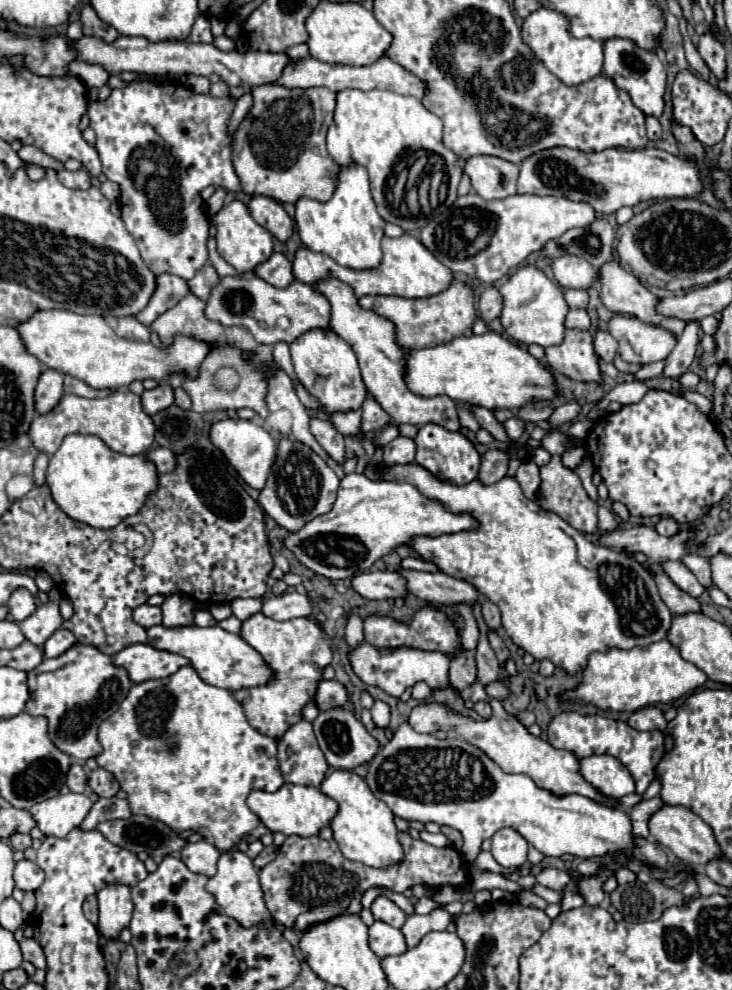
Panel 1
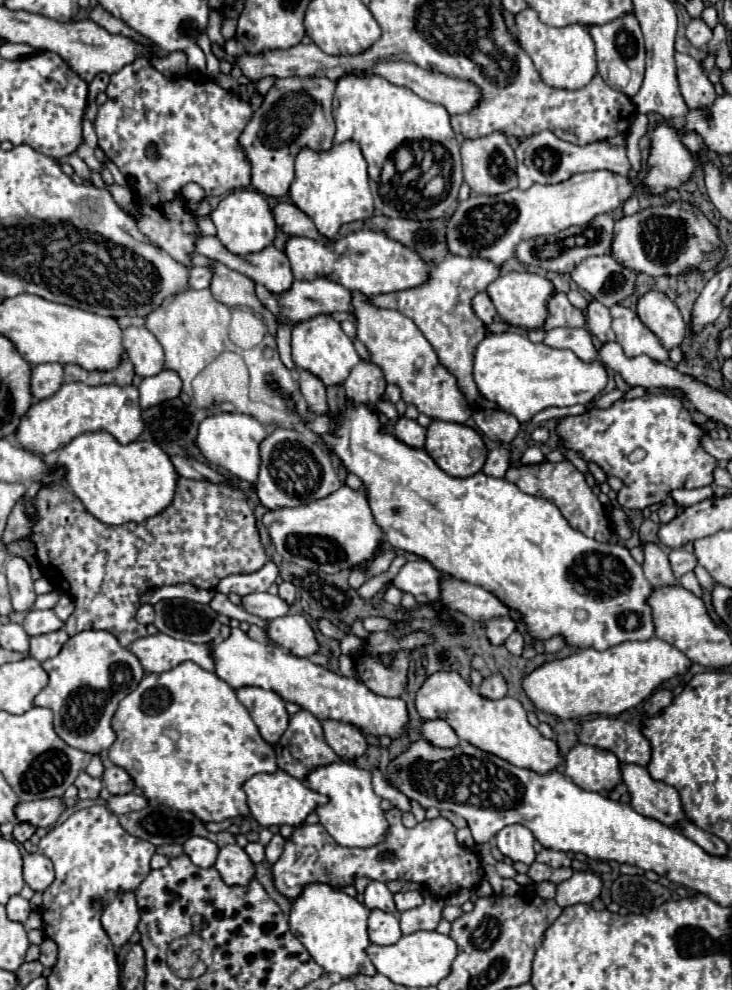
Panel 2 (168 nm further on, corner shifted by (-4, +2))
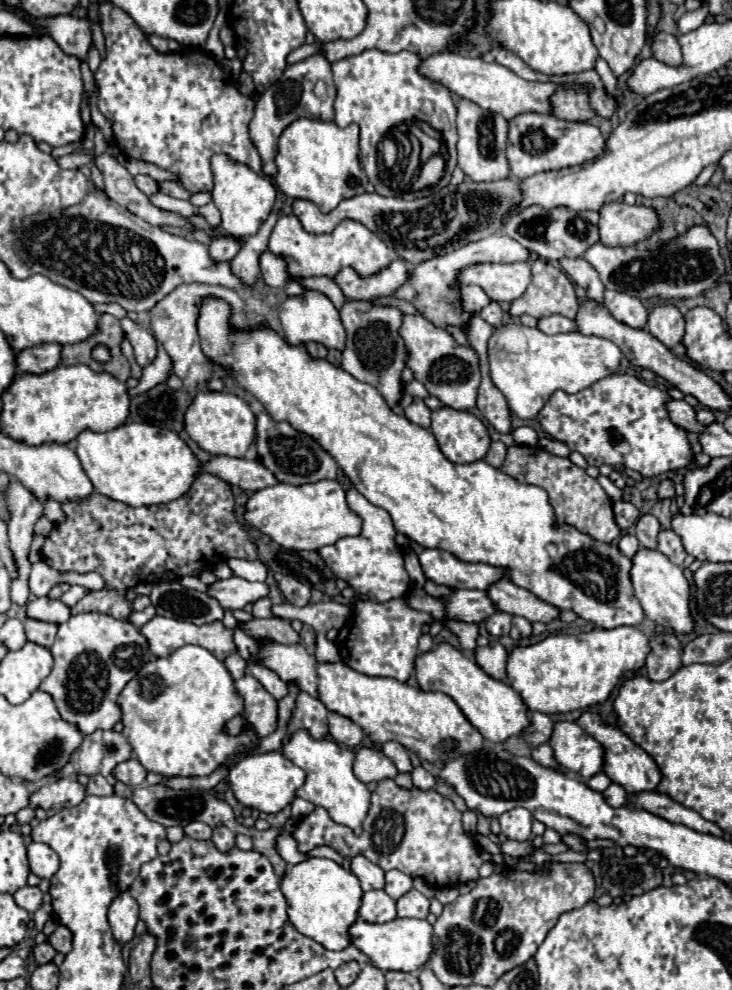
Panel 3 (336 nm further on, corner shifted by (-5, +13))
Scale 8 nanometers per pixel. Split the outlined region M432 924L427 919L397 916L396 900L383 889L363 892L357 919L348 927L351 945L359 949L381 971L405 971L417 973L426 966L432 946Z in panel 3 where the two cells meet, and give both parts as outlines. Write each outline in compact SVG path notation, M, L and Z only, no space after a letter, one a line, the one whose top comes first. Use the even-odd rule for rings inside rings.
M383 889L363 892L357 919L368 923L386 923L397 917L396 900Z
M396 917L386 923L368 923L356 919L348 927L348 936L351 938L351 945L359 949L362 954L368 957L371 964L374 964L381 971L405 971L417 973L423 966L426 966L430 953L434 950L432 946L432 924L427 919Z

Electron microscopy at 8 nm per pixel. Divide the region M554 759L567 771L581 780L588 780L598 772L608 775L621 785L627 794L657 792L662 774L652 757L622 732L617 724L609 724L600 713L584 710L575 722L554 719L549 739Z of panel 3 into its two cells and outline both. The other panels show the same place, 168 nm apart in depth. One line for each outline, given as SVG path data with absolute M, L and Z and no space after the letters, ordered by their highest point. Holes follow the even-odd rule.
M584 710L582 715L575 720L577 725L580 725L589 733L600 745L604 748L604 765L603 773L608 775L609 779L615 784L621 785L627 791L627 794L641 792L657 792L659 788L662 774L658 769L652 757L638 747L634 741L622 732L617 724L609 724L604 720L600 713L595 713L589 710Z
M554 719L549 741L563 771L581 780L603 772L604 748L576 722Z

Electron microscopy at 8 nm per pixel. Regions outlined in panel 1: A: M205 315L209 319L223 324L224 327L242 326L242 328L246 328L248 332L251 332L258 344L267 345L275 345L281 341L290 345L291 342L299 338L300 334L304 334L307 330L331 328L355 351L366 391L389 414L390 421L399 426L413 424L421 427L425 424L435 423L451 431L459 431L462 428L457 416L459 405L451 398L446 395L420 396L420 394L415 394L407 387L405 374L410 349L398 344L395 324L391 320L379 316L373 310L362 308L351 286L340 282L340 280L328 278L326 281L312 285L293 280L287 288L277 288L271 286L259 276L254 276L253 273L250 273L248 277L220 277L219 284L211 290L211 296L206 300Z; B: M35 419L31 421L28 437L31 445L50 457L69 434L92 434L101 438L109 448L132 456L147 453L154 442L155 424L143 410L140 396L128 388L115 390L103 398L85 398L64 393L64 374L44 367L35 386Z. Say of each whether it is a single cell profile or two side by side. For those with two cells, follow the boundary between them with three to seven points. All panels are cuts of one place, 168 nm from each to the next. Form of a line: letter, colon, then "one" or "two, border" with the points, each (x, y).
A: two, border (311, 285), (318, 289), (330, 304), (330, 321), (328, 326)
B: two, border (64, 393), (49, 410), (38, 414)

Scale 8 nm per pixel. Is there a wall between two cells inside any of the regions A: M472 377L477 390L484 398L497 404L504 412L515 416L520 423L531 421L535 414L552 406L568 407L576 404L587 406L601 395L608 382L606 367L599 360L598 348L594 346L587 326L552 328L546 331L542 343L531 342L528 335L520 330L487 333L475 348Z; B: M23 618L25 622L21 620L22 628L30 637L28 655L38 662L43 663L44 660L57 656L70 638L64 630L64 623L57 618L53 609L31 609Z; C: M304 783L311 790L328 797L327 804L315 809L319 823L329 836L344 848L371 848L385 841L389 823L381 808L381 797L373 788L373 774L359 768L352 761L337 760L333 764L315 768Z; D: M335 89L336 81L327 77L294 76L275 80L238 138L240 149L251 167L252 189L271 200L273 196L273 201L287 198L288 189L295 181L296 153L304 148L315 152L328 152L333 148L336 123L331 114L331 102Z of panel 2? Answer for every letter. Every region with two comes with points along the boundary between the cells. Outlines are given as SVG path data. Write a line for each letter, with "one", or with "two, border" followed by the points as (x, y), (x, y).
A: two, border (542, 343), (544, 342), (555, 348), (570, 349), (584, 361), (598, 360)
B: two, border (63, 629), (56, 629), (30, 637)
C: one
D: one

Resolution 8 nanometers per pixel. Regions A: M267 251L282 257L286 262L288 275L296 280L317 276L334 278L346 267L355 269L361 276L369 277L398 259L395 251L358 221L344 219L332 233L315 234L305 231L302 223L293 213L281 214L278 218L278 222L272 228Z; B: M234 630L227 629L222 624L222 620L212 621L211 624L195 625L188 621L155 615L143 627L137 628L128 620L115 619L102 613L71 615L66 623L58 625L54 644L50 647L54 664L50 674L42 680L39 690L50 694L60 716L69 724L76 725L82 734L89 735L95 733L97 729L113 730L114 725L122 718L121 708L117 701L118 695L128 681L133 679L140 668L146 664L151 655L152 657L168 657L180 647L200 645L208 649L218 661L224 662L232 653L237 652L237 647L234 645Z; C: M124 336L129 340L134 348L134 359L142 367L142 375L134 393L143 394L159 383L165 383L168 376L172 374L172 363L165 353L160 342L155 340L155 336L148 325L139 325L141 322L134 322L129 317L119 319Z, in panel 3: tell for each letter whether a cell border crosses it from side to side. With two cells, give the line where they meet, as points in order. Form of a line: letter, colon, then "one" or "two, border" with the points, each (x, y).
A: one
B: two, border (139, 628), (138, 630), (147, 640), (148, 649), (151, 654)
C: two, border (157, 342), (156, 354), (153, 360), (142, 368)

